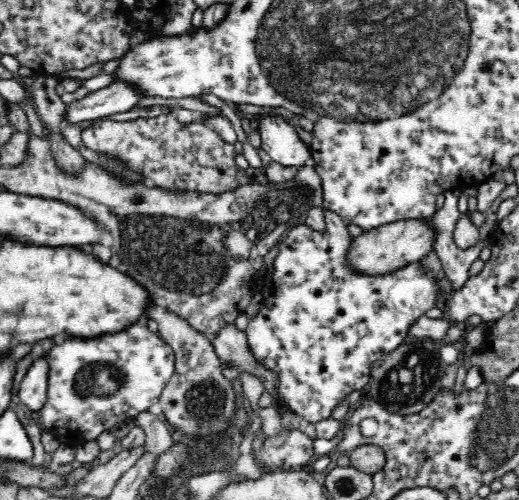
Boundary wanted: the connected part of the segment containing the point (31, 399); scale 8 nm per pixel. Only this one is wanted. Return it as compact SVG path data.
M46 356L39 358L28 368L20 384L18 398L24 405L30 407L32 412L39 412L46 402L48 370Z

